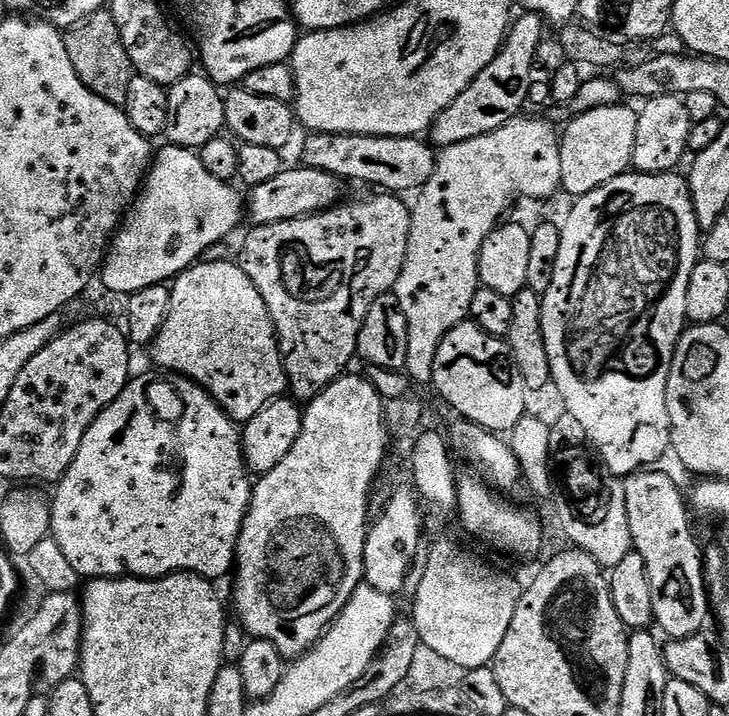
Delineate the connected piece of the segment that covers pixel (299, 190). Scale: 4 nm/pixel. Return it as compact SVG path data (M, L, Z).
M288 166L278 174L278 178L270 178L270 182L262 182L262 186L251 189L246 200L246 216L256 226L315 216L317 212L327 212L328 209L337 207L345 199L344 188L345 181L329 172L303 166Z

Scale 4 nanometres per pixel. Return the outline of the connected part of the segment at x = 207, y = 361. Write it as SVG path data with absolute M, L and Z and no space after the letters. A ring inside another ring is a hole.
M231 259L219 260L218 262L210 262L209 260L197 262L171 281L170 310L166 314L166 322L162 322L162 330L158 330L158 334L152 339L150 351L152 351L152 360L158 367L165 368L168 372L177 372L177 377L193 380L196 385L206 389L212 395L212 399L216 401L217 406L231 420L237 422L247 422L250 418L254 418L254 414L258 414L258 410L266 407L271 400L281 399L288 387L288 375L284 372L284 358L280 354L280 343L276 340L276 328L272 325L266 302L262 298L262 294L258 294L254 282L250 282L244 269Z

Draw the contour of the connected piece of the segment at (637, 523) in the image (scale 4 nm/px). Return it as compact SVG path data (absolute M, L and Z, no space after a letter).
M641 470L639 472L634 472L630 476L623 477L624 481L624 489L626 490L626 518L630 518L630 534L632 535L632 547L637 552L638 554L642 554L642 558L644 561L646 561L646 574L650 574L650 595L651 598L654 602L654 624L655 627L658 629L659 627L661 628L662 631L665 632L665 637L671 638L673 640L681 640L682 638L690 638L690 634L698 634L699 632L705 631L706 625L704 624L707 622L709 623L710 620L710 593L708 590L708 585L706 583L706 577L704 574L704 561L705 557L702 555L702 548L700 552L700 544L698 541L695 540L694 537L692 537L692 528L690 525L688 525L688 512L690 513L690 508L689 505L686 503L686 496L684 493L684 496L682 493L680 493L680 488L678 485L675 484L674 481L671 480L670 477L667 476L666 473L664 472L656 472L660 470Z

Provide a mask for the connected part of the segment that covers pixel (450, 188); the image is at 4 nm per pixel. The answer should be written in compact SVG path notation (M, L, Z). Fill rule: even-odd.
M521 114L482 138L470 138L470 142L454 142L454 146L439 149L434 174L430 174L424 187L415 193L416 205L413 203L410 208L412 221L406 262L402 266L402 274L398 274L394 289L398 306L402 306L402 314L406 314L408 331L403 371L413 385L431 385L434 354L438 354L442 338L446 338L446 334L450 334L454 326L469 319L470 302L474 302L474 294L482 286L478 274L478 254L489 232L493 232L502 220L500 215L504 212L504 180L516 196L537 196L544 200L561 191L560 136L551 128L553 125L545 120Z

